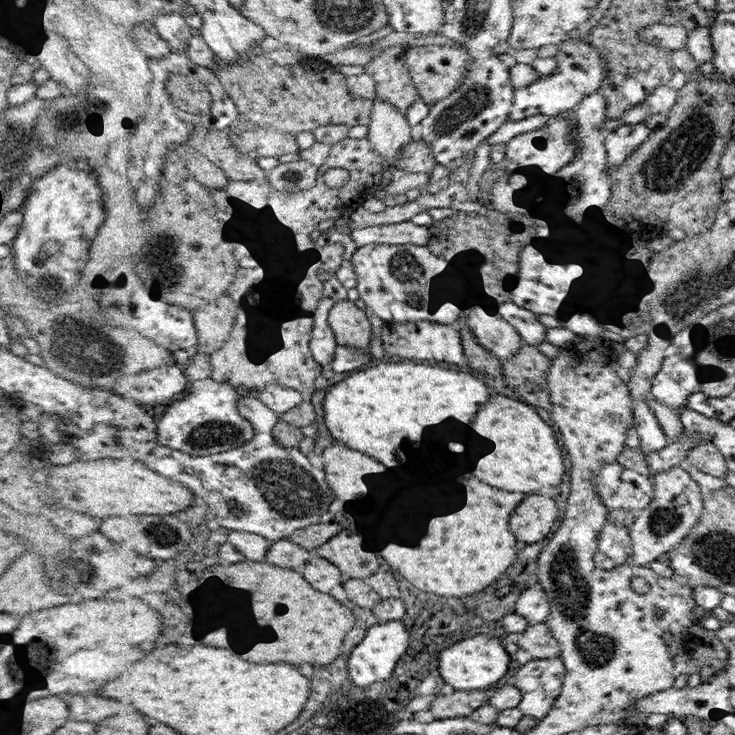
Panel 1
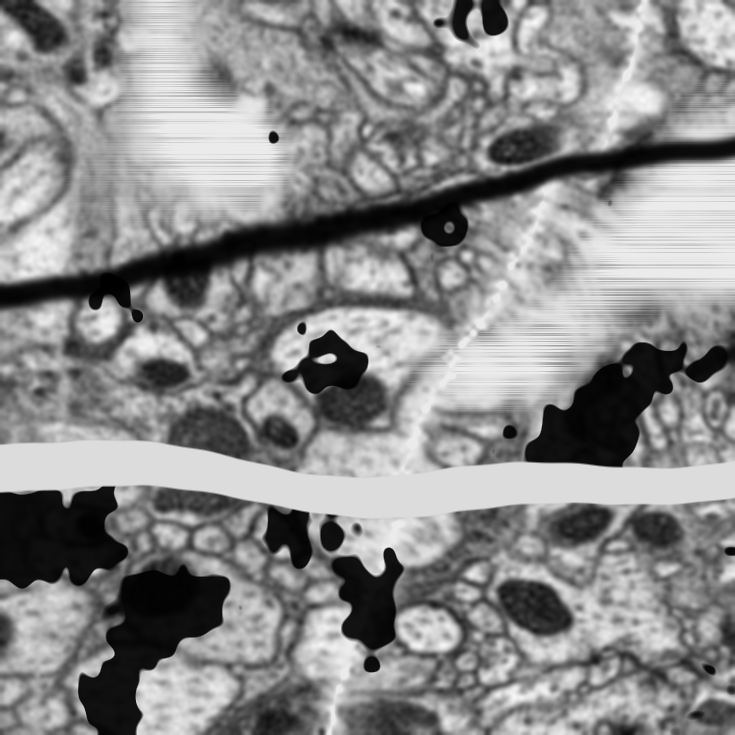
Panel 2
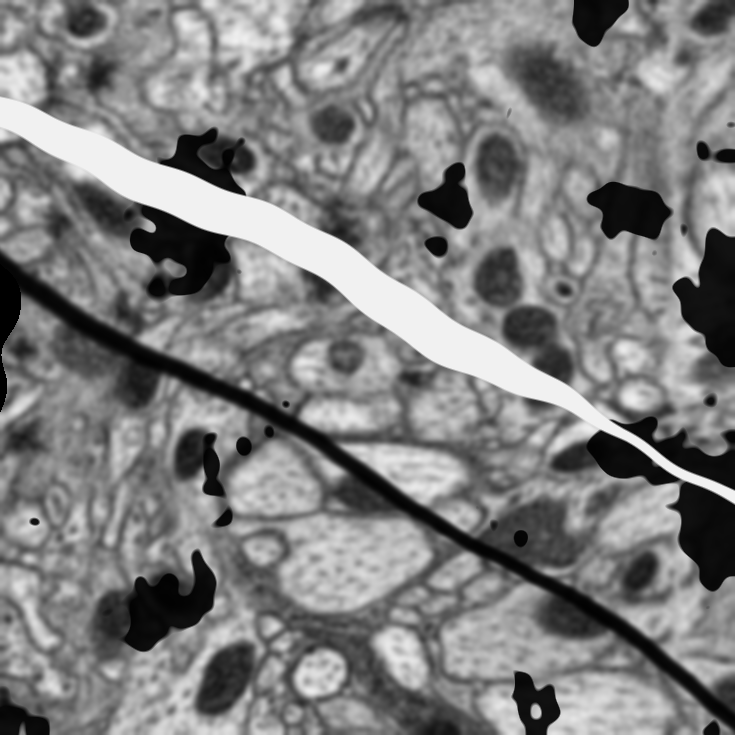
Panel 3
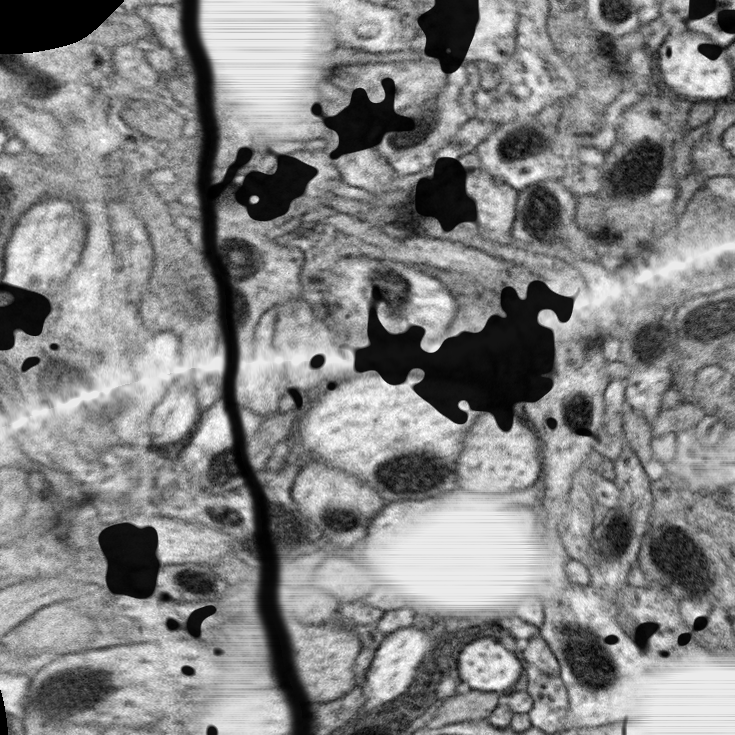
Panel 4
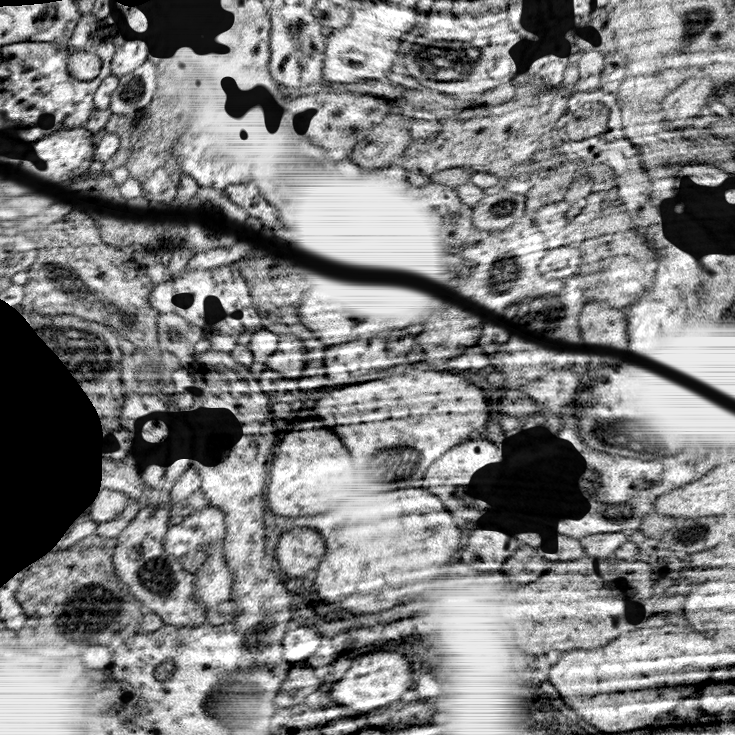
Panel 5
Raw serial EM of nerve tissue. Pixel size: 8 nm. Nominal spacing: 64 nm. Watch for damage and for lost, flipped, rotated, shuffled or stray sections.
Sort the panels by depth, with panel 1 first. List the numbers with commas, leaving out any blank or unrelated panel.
1, 5, 4, 3, 2

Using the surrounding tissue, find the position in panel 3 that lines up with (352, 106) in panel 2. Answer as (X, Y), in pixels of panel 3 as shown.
(381, 81)

